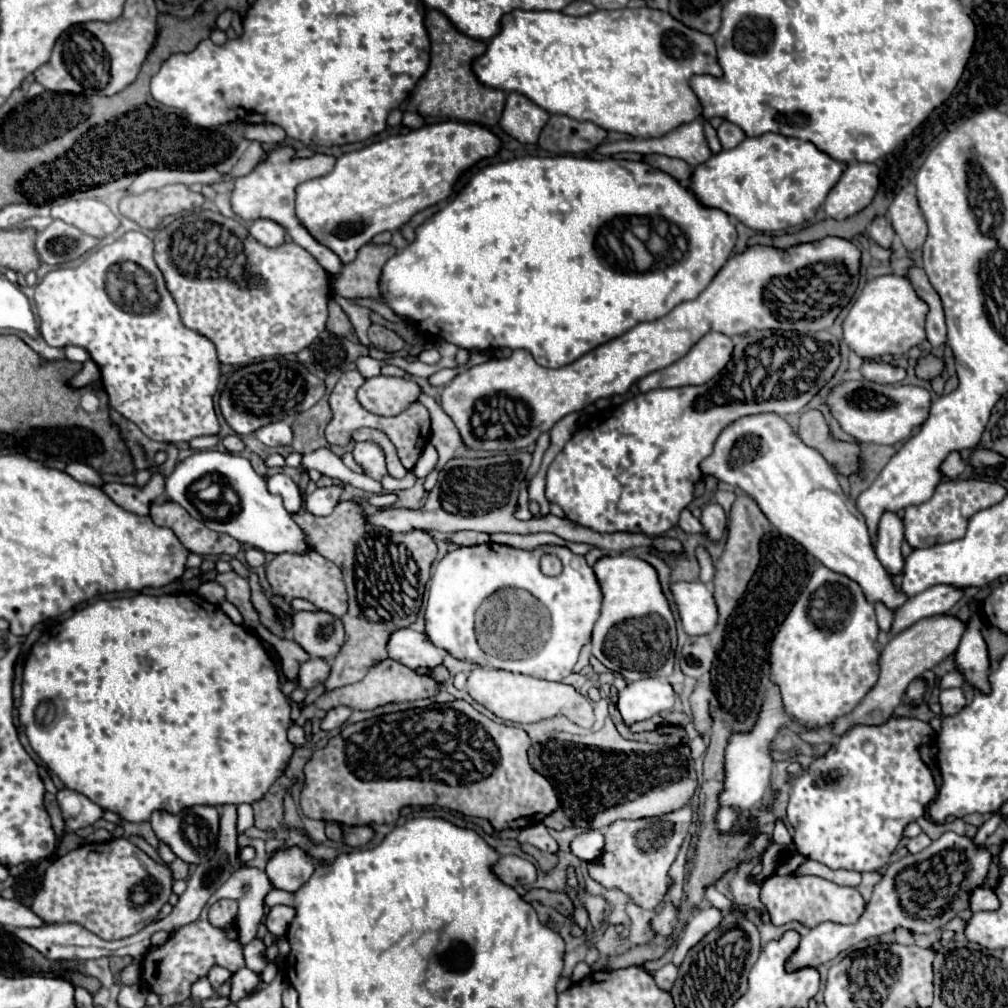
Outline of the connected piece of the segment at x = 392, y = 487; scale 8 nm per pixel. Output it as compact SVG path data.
M407 473L405 479L393 479L391 475L387 475L387 477L383 479L383 489L385 489L387 493L393 493L393 491L399 491L399 489L409 489L413 483L415 483L415 479L411 477L411 473Z

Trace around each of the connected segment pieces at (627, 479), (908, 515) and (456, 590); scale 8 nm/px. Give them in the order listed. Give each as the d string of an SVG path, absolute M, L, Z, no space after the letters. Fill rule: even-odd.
M751 331L747 335L741 335L741 337L733 337L733 343L735 343L735 349L733 349L733 355L731 355L731 361L725 365L725 369L721 373L717 373L709 383L705 385L697 385L697 387L679 387L679 389L655 389L655 391L647 391L647 393L639 393L637 397L625 401L623 405L619 405L617 409L613 411L607 411L603 413L601 417L593 419L589 425L585 425L583 429L575 431L575 435L567 441L567 445L563 447L563 451L553 459L553 463L549 465L547 469L547 475L545 475L545 497L547 501L551 503L557 503L565 515L583 525L583 527L589 527L597 533L617 533L617 531L623 531L623 533L645 533L645 535L661 535L661 533L667 533L671 527L677 525L679 521L679 513L691 503L693 499L693 489L695 489L695 483L703 477L701 473L701 461L705 457L711 455L713 451L713 443L717 439L717 435L729 425L733 423L733 419L739 419L739 417L745 417L745 415L753 415L753 413L777 413L777 415L789 415L789 413L797 413L801 411L809 399L825 387L825 383L835 375L839 363L841 363L841 357L839 357L839 341L827 333L827 331L807 331L807 333L799 333L799 331L791 331L791 333L783 333L783 331Z
M943 479L935 487L935 493L929 501L905 509L905 517L903 517L905 539L913 549L961 539L961 535L965 535L969 517L973 517L981 509L997 505L999 501L1005 499L1005 495L1007 491L999 483L987 483L979 479L949 479L949 481Z
M483 543L475 547L457 547L439 561L431 577L429 601L425 609L425 637L435 647L445 649L459 661L507 669L513 673L527 673L549 681L563 681L573 671L581 647L591 639L591 629L599 611L601 587L583 555L575 555L565 547L539 547L535 551L523 551L507 545ZM543 553L551 553L561 559L563 571L557 577L547 577L541 573L539 559ZM503 587L529 591L545 605L551 619L547 631L529 633L529 641L535 643L529 643L527 649L525 645L519 645L519 649L515 649L517 645L507 645L507 659L489 657L485 651L481 651L473 629L477 607L483 603L483 599Z

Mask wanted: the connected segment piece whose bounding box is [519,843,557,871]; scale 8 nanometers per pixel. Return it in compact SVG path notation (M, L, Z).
M523 843L523 845L519 845L519 847L521 847L523 853L533 855L533 857L537 859L539 867L545 869L545 871L549 871L549 869L553 869L553 867L557 865L557 855L553 855L553 853L545 853L545 851L541 851L541 849L533 847L533 845L527 845L527 843Z

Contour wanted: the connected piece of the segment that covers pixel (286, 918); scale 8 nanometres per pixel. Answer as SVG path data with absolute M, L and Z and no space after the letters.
M277 905L277 907L271 907L265 925L273 937L283 937L291 921L293 921L293 907Z

